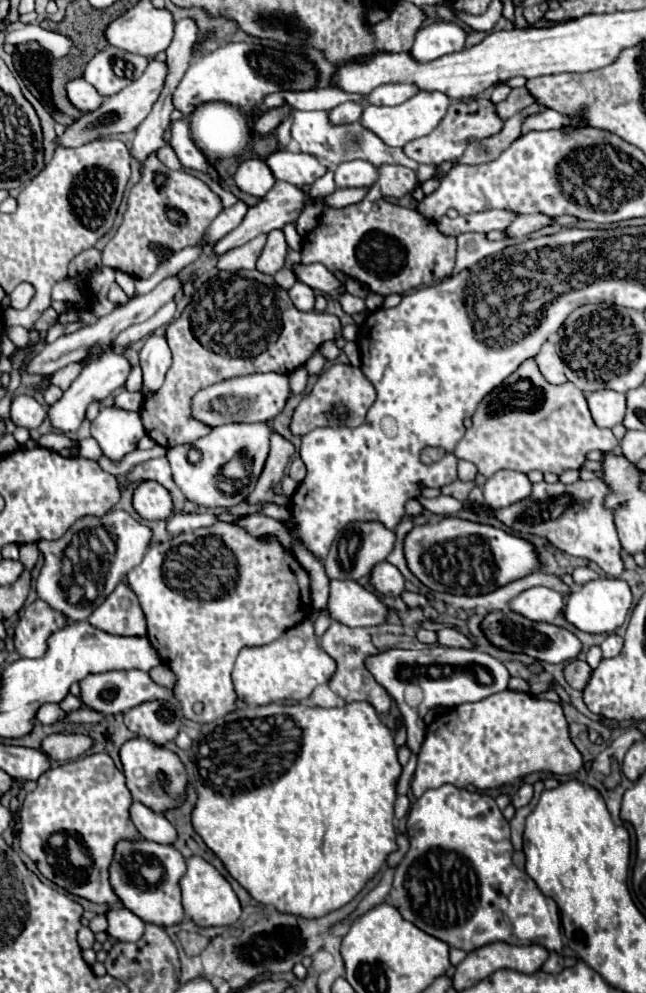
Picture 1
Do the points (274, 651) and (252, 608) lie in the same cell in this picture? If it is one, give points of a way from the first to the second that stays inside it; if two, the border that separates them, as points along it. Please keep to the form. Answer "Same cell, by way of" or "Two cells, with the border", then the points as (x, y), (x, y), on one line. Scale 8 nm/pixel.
Two cells, with the border (238, 703), (232, 681), (232, 671), (239, 652), (247, 646), (269, 644), (269, 642), (277, 640), (287, 630), (298, 626), (303, 620), (308, 619)

